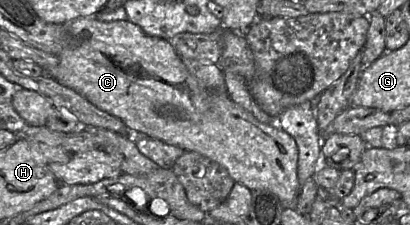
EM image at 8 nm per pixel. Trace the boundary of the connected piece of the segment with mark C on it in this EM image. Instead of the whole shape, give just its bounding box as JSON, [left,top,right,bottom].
[56,17,300,208]

